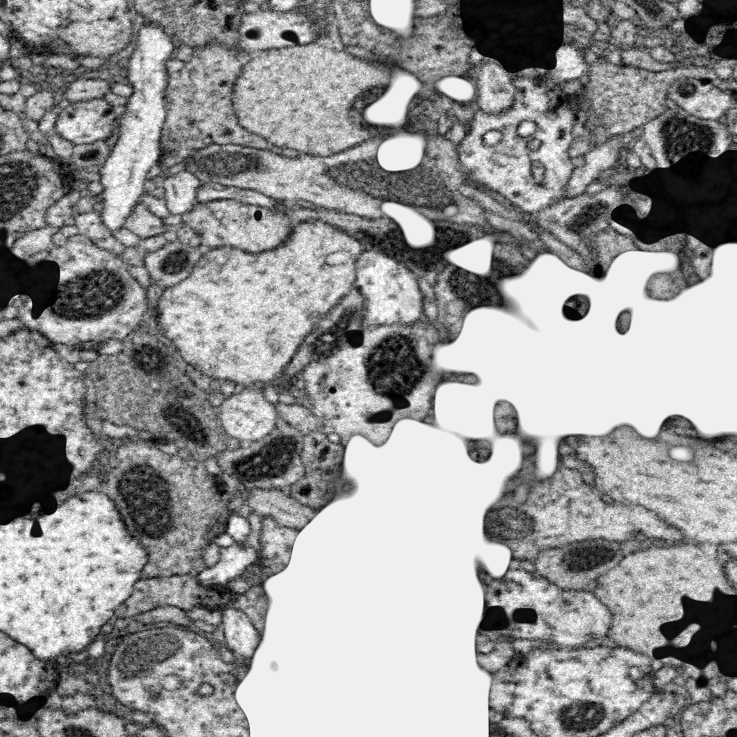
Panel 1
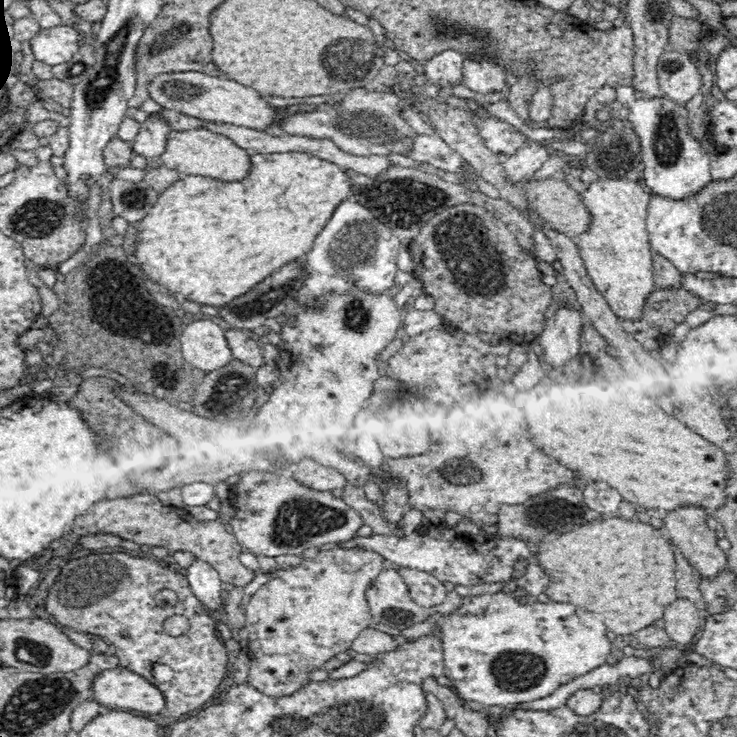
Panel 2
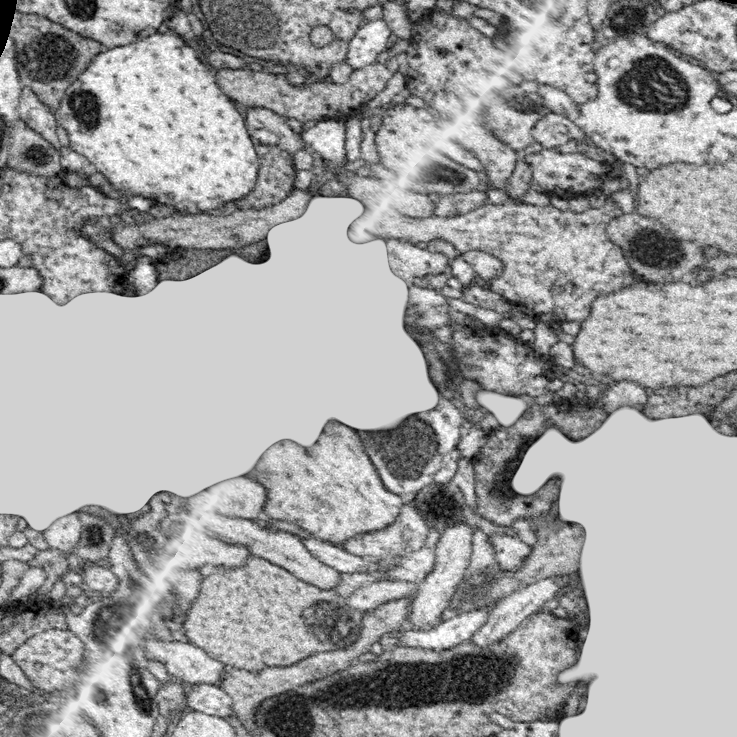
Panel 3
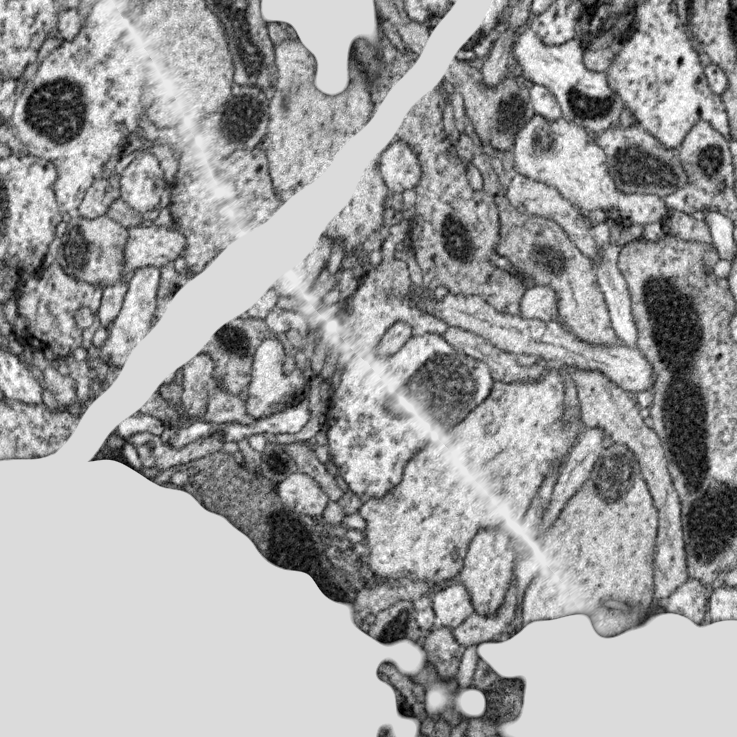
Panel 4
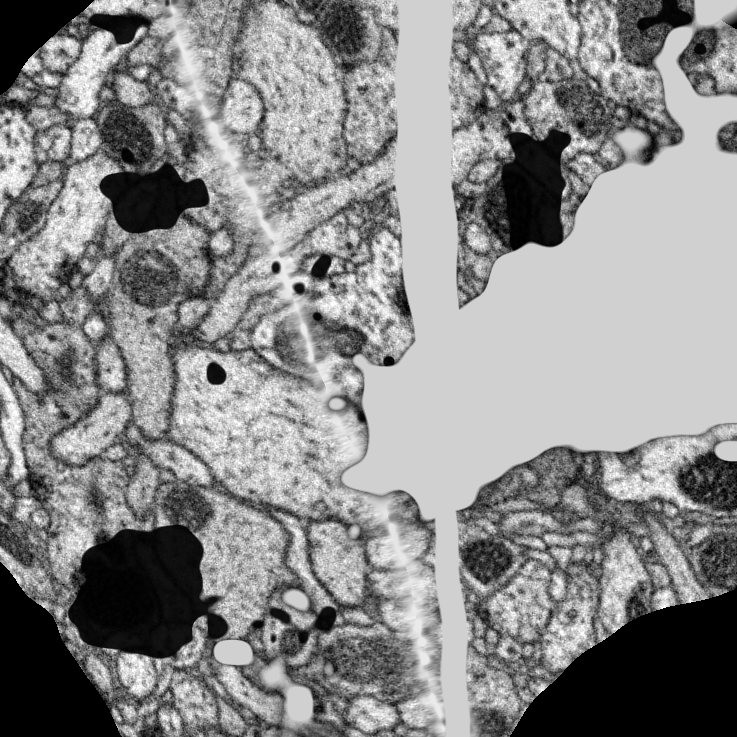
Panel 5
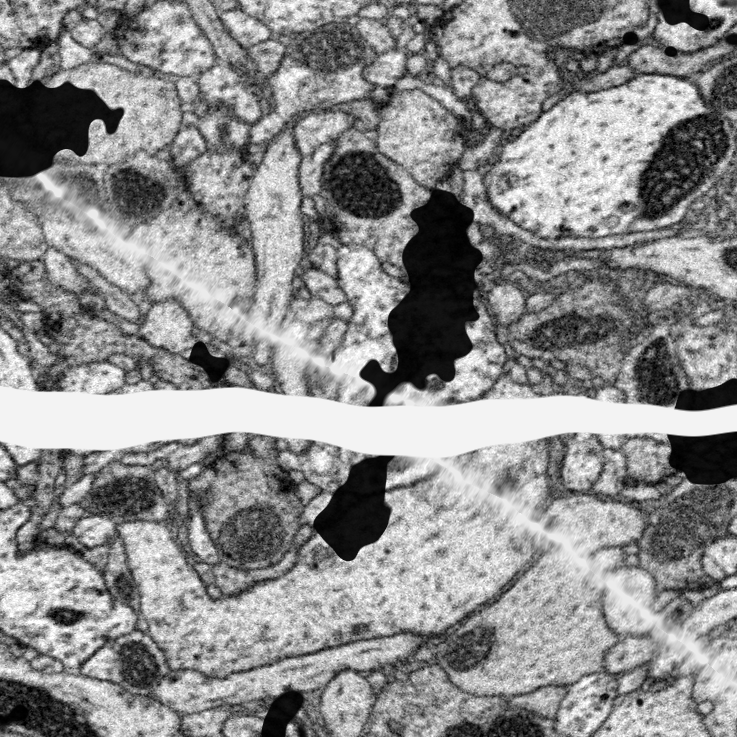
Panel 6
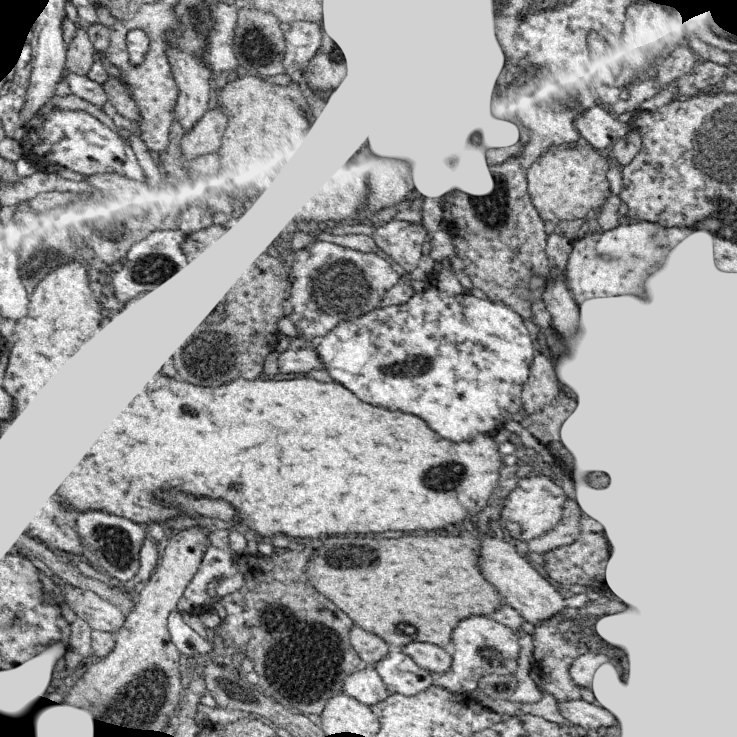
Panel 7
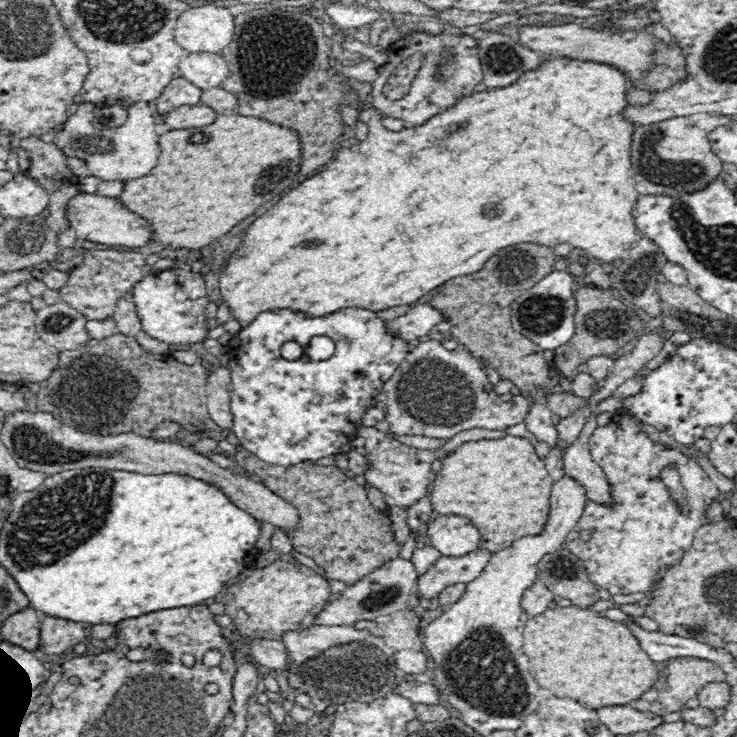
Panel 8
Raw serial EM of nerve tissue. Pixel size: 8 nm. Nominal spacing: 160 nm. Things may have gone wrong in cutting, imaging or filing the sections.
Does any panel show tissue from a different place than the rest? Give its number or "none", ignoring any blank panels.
none

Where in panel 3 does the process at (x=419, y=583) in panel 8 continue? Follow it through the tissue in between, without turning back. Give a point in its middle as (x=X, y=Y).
(x=412, y=143)

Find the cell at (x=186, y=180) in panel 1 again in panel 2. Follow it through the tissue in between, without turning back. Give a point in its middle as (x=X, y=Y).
(x=152, y=141)

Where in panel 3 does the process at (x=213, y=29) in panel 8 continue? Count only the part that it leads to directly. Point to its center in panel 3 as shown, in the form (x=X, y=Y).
(x=195, y=733)

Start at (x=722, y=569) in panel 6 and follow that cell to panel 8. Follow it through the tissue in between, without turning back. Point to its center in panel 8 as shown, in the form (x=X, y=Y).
(x=24, y=196)

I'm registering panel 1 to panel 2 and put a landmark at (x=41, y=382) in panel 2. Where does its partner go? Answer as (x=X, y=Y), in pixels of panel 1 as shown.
(x=83, y=462)

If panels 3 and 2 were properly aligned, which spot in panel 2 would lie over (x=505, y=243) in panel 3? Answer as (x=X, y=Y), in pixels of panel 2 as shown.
(x=405, y=471)

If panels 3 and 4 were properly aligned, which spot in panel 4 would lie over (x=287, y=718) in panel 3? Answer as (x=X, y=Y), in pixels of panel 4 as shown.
(x=714, y=509)

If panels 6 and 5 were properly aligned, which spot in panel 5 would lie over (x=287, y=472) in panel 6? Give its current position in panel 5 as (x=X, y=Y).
(x=233, y=280)

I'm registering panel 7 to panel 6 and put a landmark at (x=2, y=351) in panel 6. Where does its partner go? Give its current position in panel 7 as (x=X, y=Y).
(x=39, y=72)

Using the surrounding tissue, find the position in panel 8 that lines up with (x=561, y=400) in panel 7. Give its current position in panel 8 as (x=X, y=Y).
(x=200, y=408)

